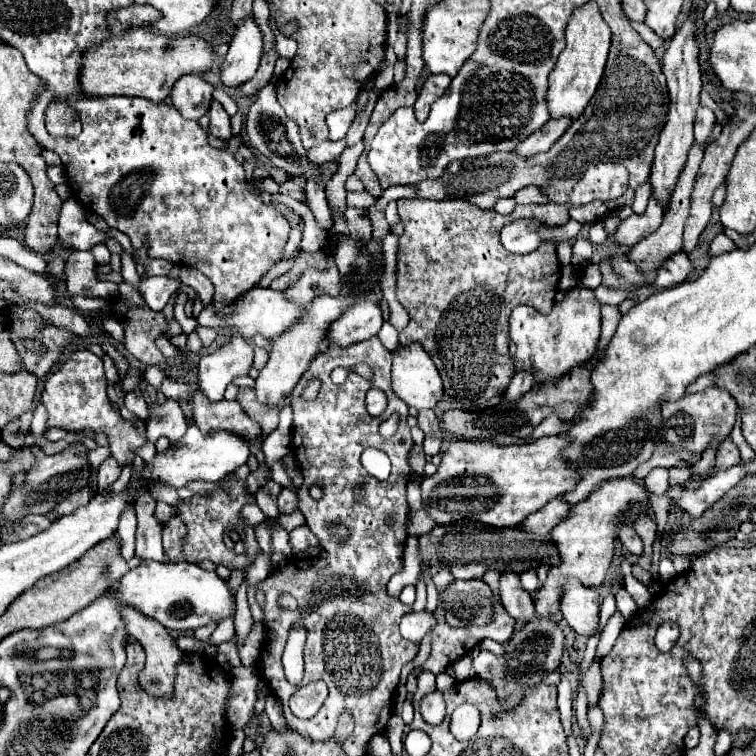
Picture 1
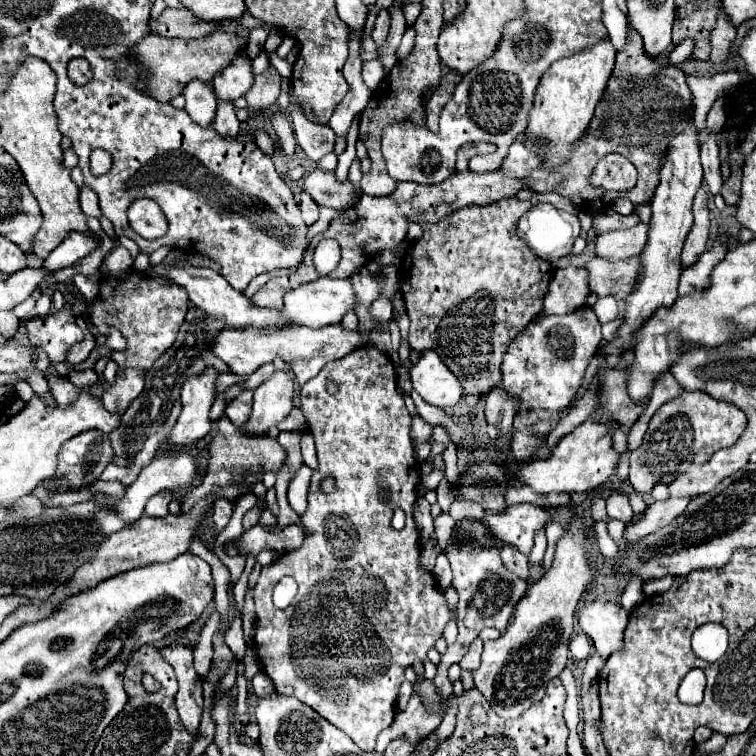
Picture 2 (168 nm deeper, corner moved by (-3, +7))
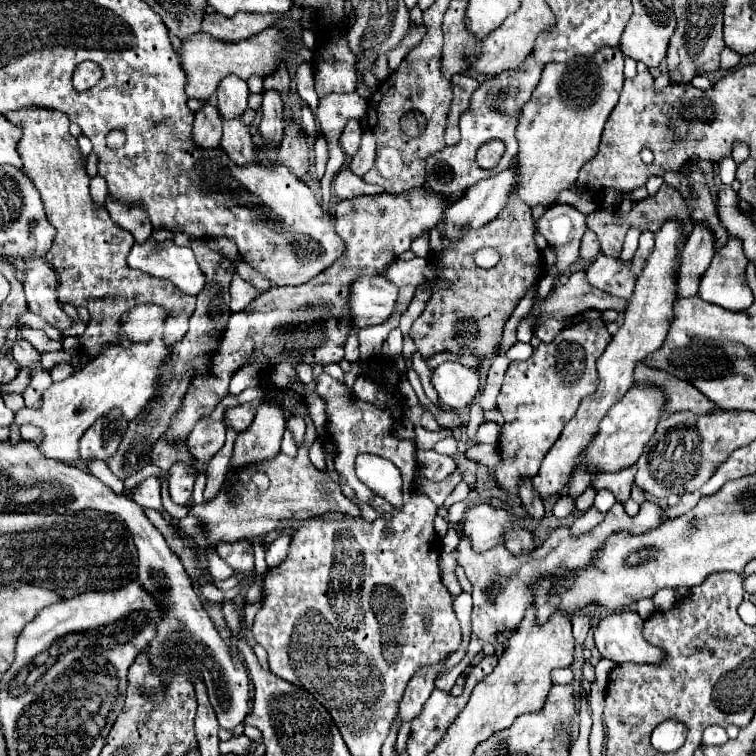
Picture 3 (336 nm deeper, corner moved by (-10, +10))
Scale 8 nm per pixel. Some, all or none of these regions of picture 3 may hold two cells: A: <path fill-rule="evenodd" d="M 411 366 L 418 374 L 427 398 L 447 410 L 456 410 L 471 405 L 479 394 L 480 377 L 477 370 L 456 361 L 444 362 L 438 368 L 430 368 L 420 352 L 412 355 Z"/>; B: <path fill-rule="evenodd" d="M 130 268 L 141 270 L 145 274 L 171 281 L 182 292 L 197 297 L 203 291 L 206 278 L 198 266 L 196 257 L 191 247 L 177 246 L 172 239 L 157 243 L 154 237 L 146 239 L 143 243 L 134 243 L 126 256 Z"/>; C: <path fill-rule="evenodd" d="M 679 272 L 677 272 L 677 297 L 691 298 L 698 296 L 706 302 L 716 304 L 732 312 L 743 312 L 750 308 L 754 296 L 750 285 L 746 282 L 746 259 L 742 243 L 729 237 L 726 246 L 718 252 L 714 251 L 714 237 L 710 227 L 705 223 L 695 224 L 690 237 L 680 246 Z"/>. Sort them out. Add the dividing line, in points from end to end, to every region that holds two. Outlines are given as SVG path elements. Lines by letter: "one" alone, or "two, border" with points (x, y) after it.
A: two, border (435, 369), (430, 376), (430, 380), (436, 391), (439, 403)
B: one
C: two, border (715, 252), (699, 279), (697, 295)

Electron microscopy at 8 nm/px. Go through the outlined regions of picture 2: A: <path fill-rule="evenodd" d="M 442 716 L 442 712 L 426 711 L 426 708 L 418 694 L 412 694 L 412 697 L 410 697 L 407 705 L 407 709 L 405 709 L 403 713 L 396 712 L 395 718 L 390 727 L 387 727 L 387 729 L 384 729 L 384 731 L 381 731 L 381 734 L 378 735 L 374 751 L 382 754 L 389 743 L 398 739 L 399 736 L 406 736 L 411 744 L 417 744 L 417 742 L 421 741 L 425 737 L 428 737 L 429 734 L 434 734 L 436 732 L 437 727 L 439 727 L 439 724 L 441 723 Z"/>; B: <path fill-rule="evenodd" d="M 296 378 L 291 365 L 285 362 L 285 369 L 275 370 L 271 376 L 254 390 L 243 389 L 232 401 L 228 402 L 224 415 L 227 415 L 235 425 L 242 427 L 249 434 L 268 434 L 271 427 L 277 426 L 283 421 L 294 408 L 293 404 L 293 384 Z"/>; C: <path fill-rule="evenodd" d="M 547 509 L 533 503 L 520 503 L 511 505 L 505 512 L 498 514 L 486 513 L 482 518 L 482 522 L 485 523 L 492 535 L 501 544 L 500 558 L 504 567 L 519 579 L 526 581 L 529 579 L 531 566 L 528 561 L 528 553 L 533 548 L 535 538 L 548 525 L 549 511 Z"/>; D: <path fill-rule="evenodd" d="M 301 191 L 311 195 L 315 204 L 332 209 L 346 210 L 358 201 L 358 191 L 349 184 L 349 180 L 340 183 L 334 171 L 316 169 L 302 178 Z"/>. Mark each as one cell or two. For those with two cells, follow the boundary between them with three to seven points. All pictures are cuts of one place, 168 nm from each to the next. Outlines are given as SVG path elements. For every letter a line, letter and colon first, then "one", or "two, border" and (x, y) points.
A: one
B: two, border (253, 390), (250, 415), (242, 426)
C: two, border (501, 544), (509, 543), (527, 555)
D: one

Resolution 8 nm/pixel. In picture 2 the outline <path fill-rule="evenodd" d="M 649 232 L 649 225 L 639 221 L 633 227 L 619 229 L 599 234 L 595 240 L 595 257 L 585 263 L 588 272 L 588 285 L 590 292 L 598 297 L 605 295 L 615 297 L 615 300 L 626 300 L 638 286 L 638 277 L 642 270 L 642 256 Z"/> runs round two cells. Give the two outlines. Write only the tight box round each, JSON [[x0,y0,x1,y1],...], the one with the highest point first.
[[594,221,649,260],[585,256,642,300]]

